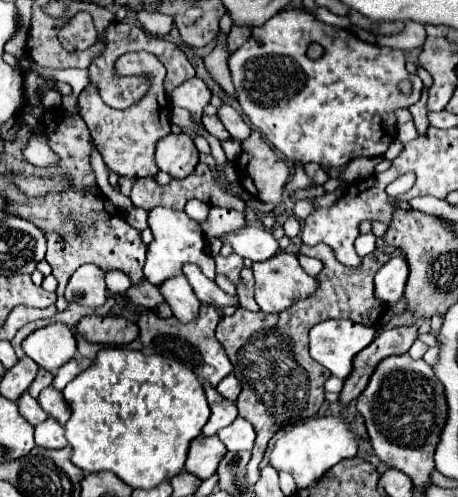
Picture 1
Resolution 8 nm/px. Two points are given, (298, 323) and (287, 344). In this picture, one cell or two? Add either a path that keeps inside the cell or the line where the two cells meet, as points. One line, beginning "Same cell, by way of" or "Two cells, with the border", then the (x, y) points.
Same cell, by way of (288, 332)

